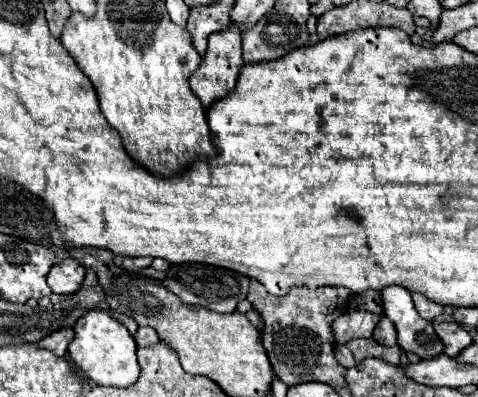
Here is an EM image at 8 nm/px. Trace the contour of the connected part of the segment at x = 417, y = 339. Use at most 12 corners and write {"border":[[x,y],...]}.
{"border":[[409,290],[381,292],[397,344],[421,360],[443,354],[433,324],[415,310]]}

